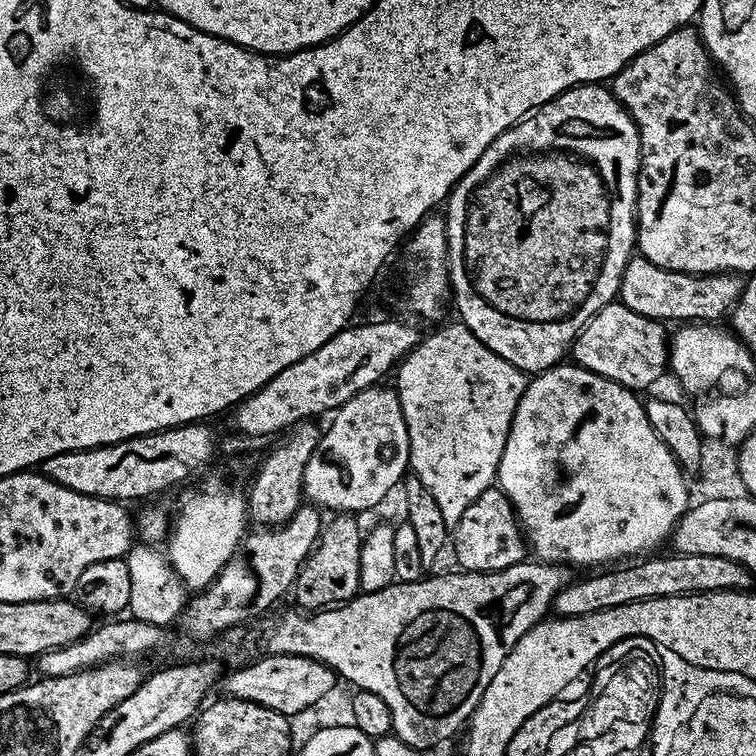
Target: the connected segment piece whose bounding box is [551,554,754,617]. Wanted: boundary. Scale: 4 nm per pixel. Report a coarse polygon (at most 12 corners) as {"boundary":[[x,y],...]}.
{"boundary":[[714,554],[656,555],[573,579],[557,617],[639,600],[742,592],[753,573]]}

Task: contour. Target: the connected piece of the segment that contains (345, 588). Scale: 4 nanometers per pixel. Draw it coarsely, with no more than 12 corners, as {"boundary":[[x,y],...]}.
{"boundary":[[336,514],[296,576],[308,614],[360,592],[362,529]]}

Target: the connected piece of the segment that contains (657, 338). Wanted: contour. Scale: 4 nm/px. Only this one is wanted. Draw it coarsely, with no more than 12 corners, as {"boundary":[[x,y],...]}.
{"boundary":[[613,302],[572,341],[580,367],[633,390],[670,364],[665,325]]}

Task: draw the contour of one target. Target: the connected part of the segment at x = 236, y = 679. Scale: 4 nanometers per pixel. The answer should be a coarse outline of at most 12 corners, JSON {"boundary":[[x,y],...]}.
{"boundary":[[264,654],[223,677],[231,699],[295,718],[330,695],[314,658]]}

